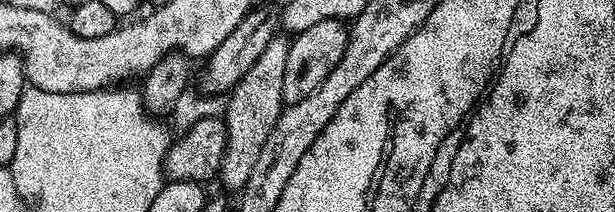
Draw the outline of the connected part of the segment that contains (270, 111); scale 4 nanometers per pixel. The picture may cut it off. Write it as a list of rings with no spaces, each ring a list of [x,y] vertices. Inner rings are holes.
[[[277,36],[261,52],[257,64],[241,76],[241,80],[226,95],[225,121],[227,123],[227,143],[223,153],[223,169],[221,179],[223,186],[232,192],[242,190],[245,180],[253,173],[253,167],[261,157],[261,148],[265,148],[265,140],[269,140],[269,132],[277,124],[284,101],[281,84],[285,78],[285,60],[289,60],[290,41],[286,37]]]

